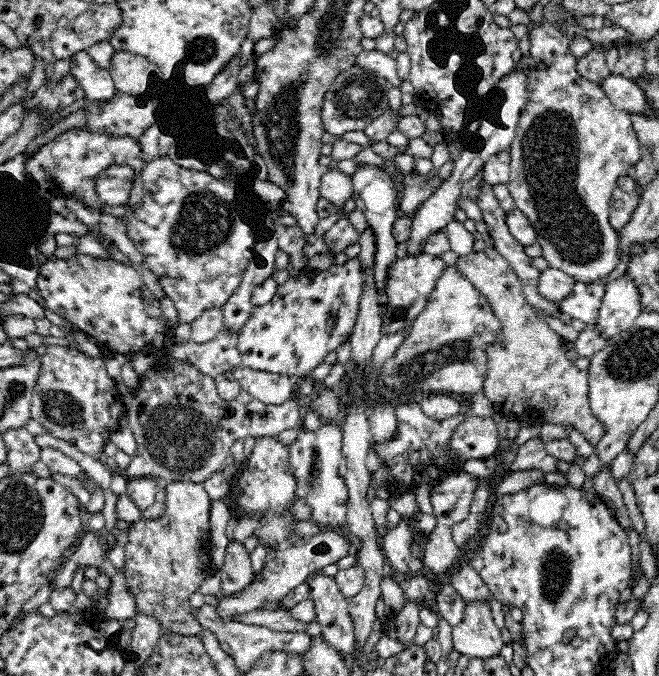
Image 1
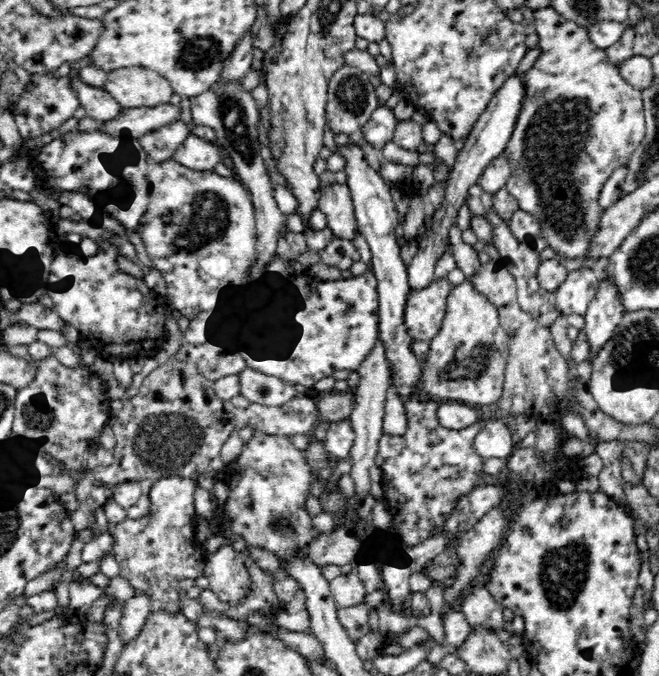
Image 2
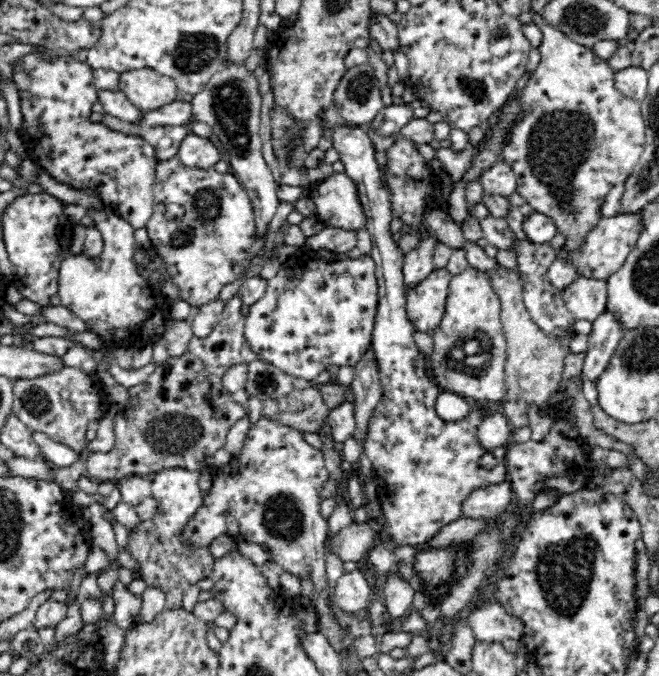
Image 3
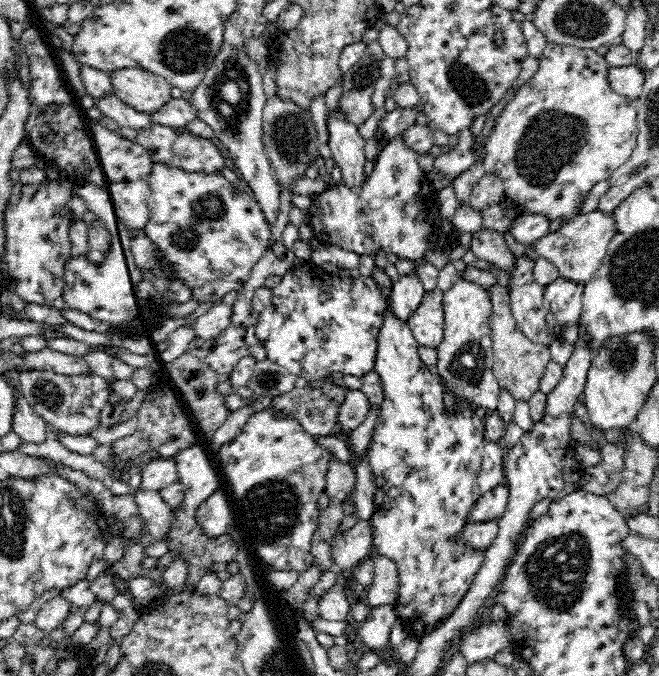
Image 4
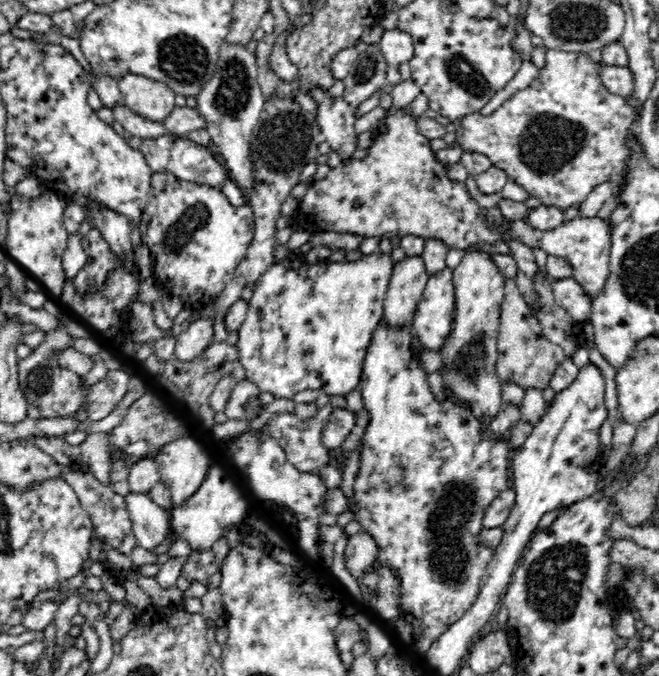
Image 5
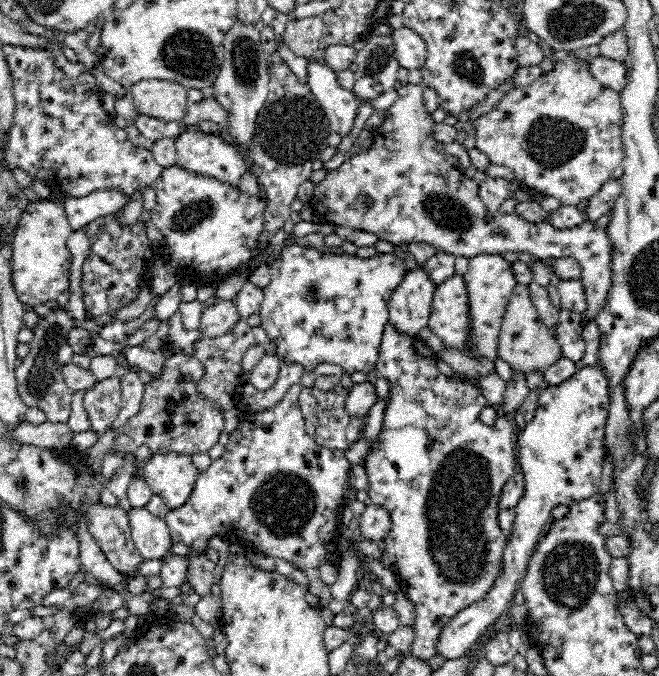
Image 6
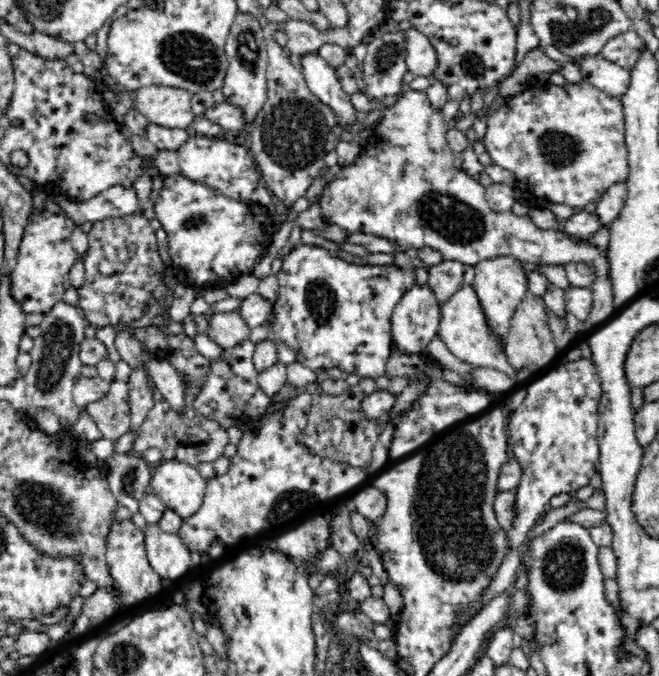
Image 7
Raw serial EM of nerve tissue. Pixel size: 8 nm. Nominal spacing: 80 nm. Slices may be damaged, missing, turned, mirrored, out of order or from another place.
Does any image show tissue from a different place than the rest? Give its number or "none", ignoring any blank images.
none

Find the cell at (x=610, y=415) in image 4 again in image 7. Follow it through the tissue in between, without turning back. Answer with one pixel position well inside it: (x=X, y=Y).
(x=657, y=353)

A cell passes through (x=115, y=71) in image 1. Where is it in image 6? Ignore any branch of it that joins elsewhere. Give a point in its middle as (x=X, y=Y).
(x=166, y=101)

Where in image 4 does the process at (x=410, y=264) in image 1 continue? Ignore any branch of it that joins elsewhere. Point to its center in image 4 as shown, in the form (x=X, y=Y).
(x=426, y=324)

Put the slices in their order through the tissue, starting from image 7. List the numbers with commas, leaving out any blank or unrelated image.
7, 6, 5, 4, 3, 2, 1

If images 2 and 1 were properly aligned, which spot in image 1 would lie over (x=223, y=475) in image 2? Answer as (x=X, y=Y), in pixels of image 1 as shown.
(x=231, y=477)

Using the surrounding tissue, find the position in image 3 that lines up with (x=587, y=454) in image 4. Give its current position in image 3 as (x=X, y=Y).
(x=603, y=448)

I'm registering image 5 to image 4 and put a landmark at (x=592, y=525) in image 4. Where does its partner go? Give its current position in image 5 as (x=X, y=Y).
(x=595, y=532)

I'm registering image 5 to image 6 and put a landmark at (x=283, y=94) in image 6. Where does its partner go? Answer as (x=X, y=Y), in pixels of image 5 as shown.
(x=277, y=105)

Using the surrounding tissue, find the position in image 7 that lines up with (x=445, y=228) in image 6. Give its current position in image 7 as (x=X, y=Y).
(x=449, y=234)

